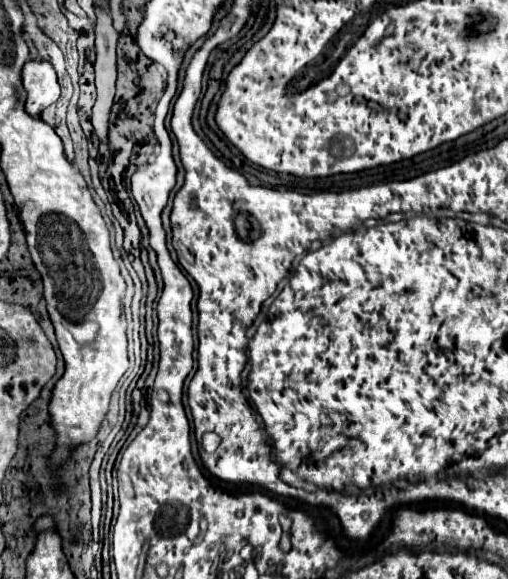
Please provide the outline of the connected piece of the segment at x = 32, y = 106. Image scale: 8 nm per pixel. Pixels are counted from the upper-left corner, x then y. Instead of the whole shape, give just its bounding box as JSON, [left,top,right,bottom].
[22,60,60,116]

